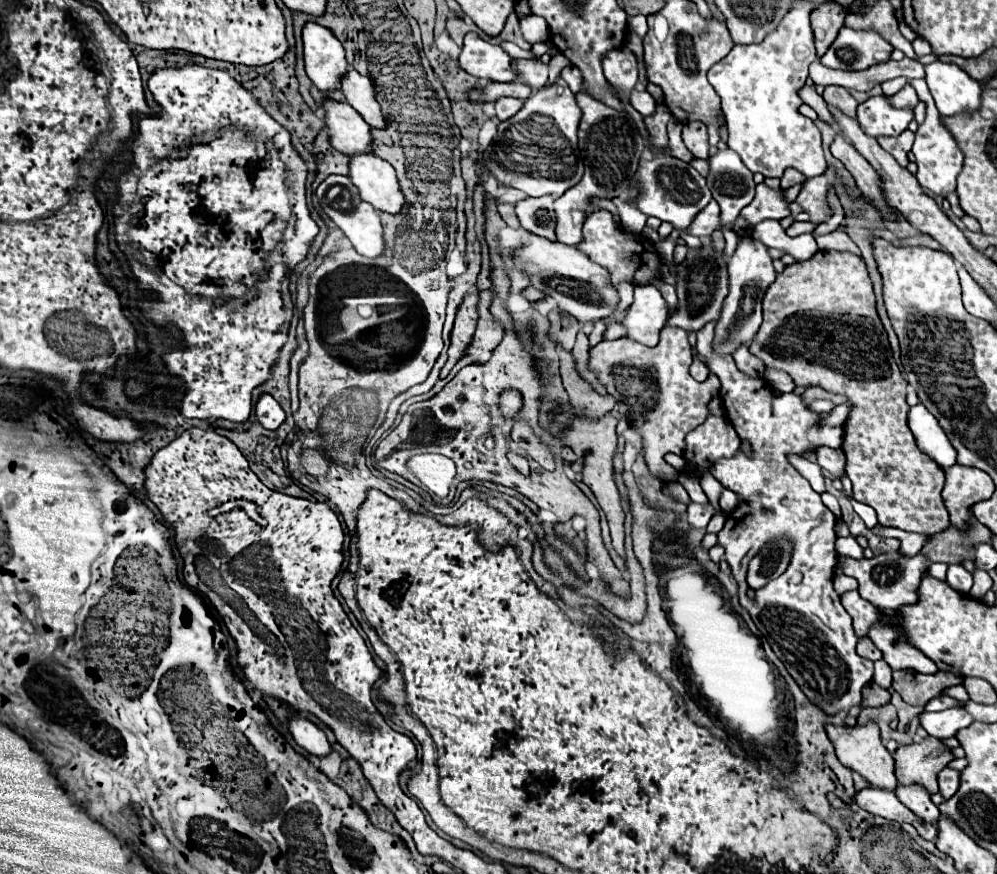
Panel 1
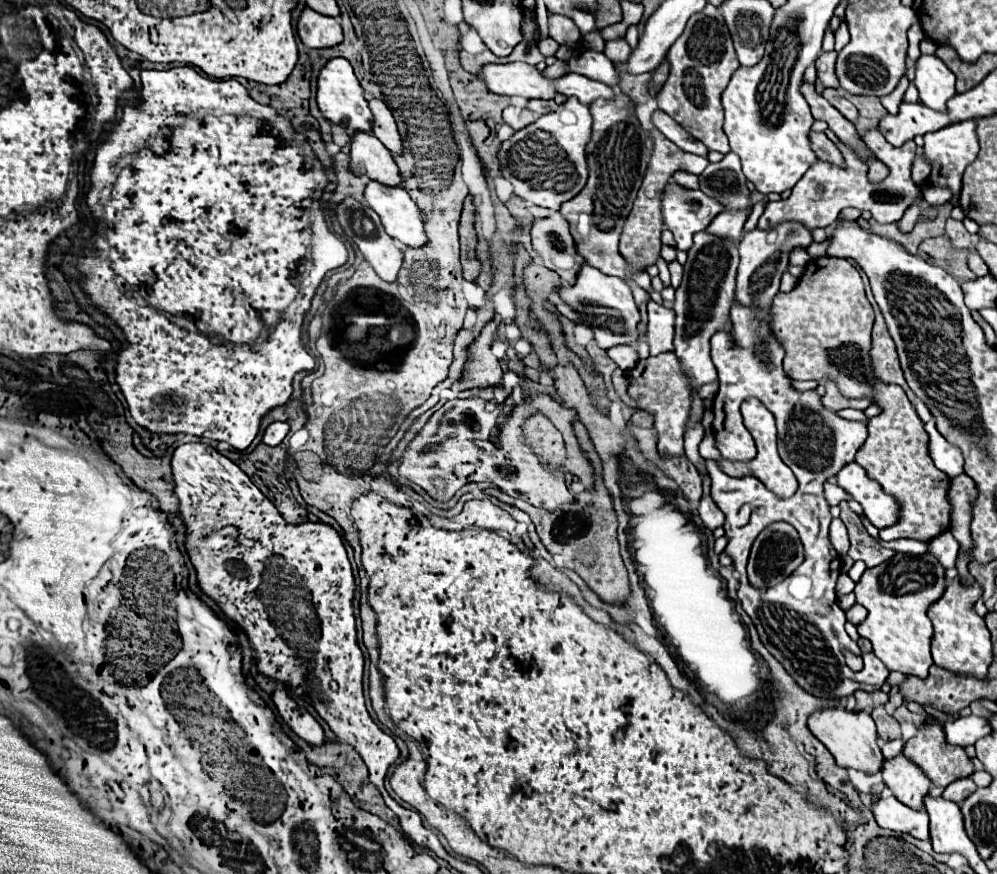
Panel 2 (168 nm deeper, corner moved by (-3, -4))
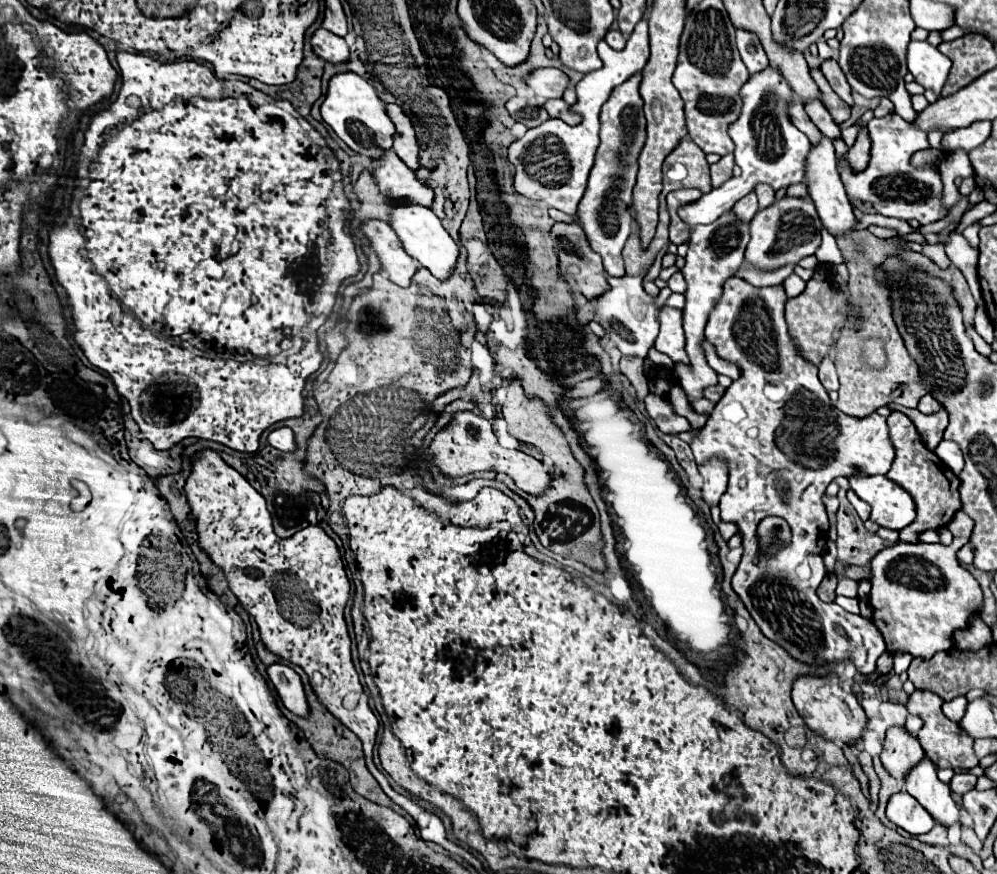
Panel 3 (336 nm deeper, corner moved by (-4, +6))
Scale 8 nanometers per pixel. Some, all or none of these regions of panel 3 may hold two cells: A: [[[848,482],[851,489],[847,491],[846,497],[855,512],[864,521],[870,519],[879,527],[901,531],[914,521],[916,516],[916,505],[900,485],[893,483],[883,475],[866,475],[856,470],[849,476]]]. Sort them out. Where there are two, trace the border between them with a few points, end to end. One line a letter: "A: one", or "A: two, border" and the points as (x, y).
A: two, border (851, 488), (869, 506), (870, 518)

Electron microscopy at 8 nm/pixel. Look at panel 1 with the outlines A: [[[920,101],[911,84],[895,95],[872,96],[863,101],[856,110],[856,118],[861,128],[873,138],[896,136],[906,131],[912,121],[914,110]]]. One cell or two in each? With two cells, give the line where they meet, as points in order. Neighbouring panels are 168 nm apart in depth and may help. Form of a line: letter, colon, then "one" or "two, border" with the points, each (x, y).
A: two, border (885, 97), (893, 106), (908, 107), (911, 110)

